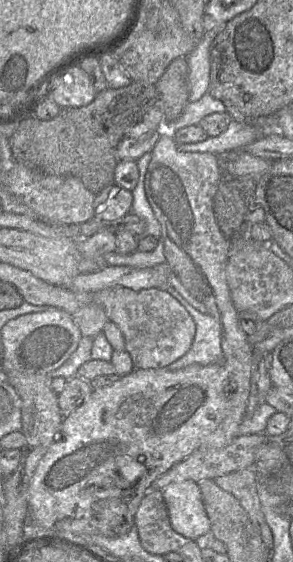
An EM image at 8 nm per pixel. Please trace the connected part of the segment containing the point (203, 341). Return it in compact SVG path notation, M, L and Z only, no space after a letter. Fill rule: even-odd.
M169 284L159 287L169 292L181 303L195 322L196 331L190 349L182 357L167 366L175 371L198 364L202 366L212 364L223 365L223 352L221 344L221 328L218 321L208 314L204 314L189 304L177 290Z

